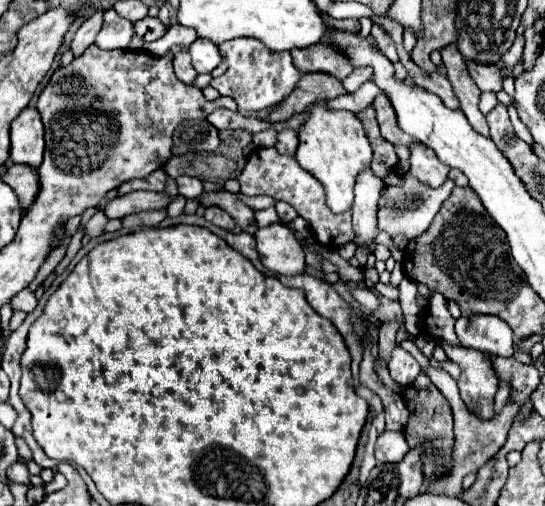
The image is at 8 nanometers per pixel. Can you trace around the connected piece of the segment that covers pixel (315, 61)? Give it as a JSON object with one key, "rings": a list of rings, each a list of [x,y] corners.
{"rings":[[[313,45],[311,49],[295,49],[291,51],[293,65],[301,73],[329,73],[335,79],[347,77],[353,67],[335,53],[335,49],[327,49],[327,45]]]}

